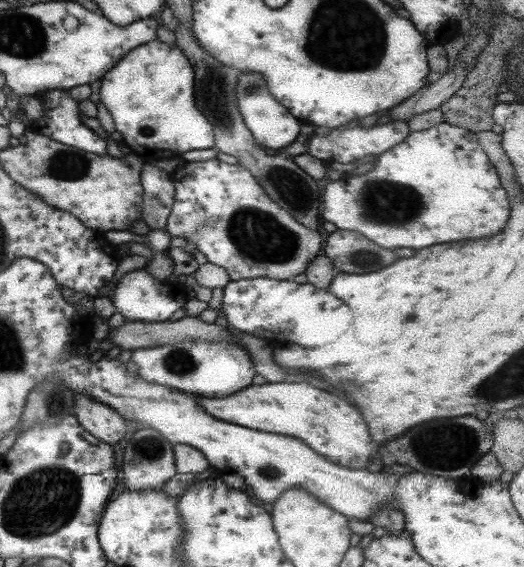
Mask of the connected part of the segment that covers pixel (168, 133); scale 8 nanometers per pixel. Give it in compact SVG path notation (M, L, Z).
M158 38L133 48L118 61L116 65L101 79L100 102L111 113L117 132L123 134L125 142L143 156L144 160L156 161L173 158L189 152L189 150L205 150L216 147L216 136L213 125L196 106L195 73L191 61L177 45L163 43Z

